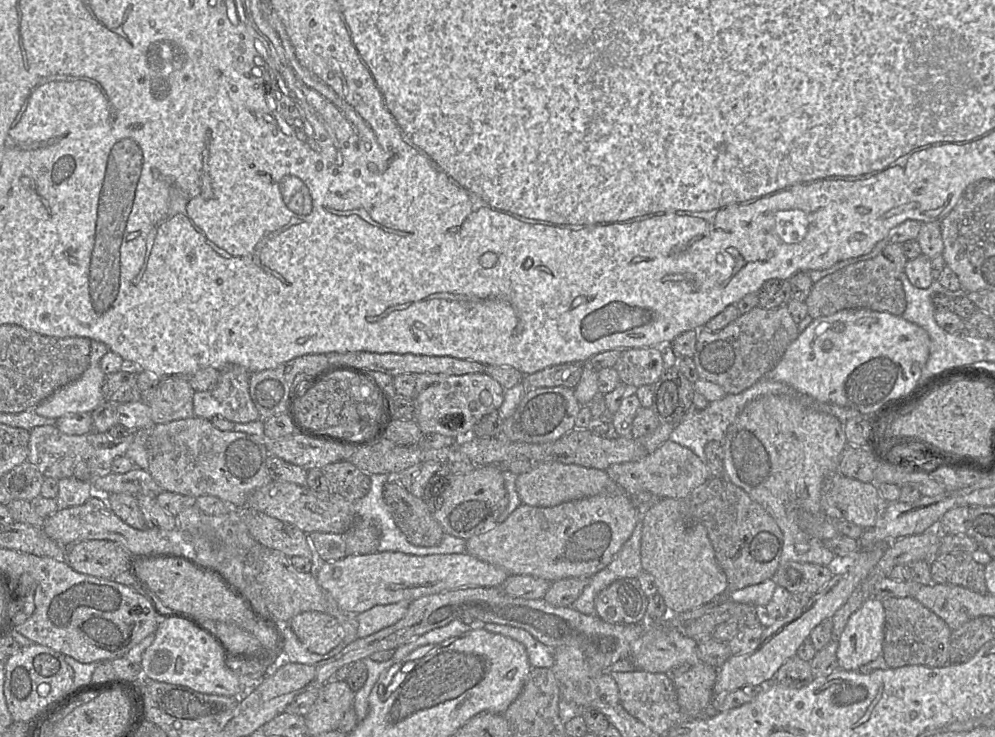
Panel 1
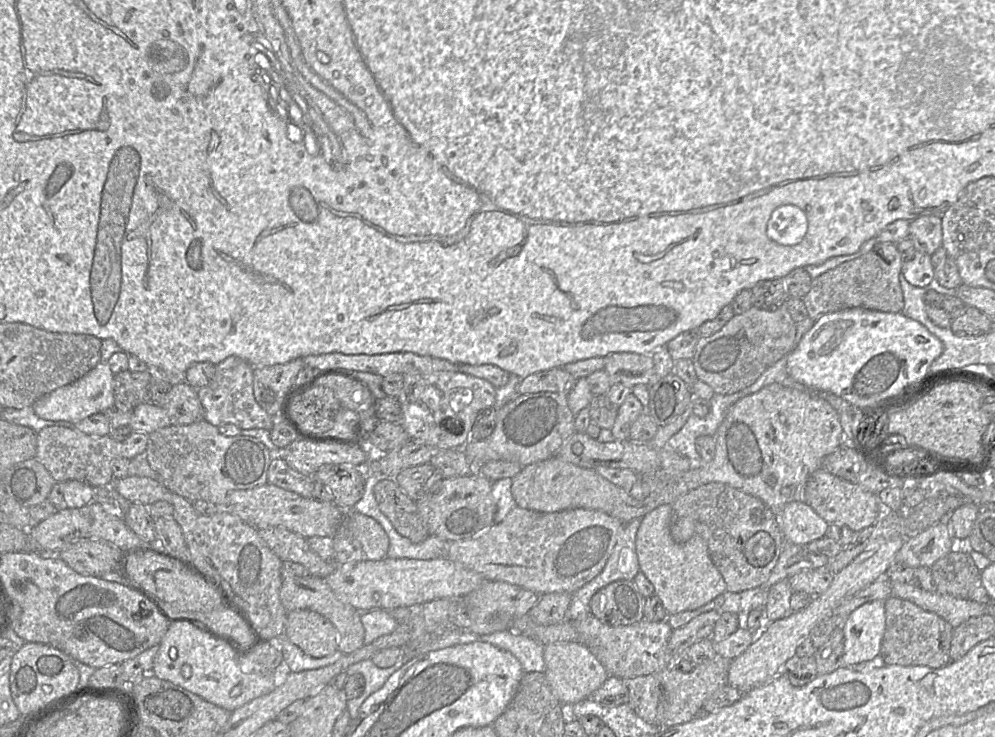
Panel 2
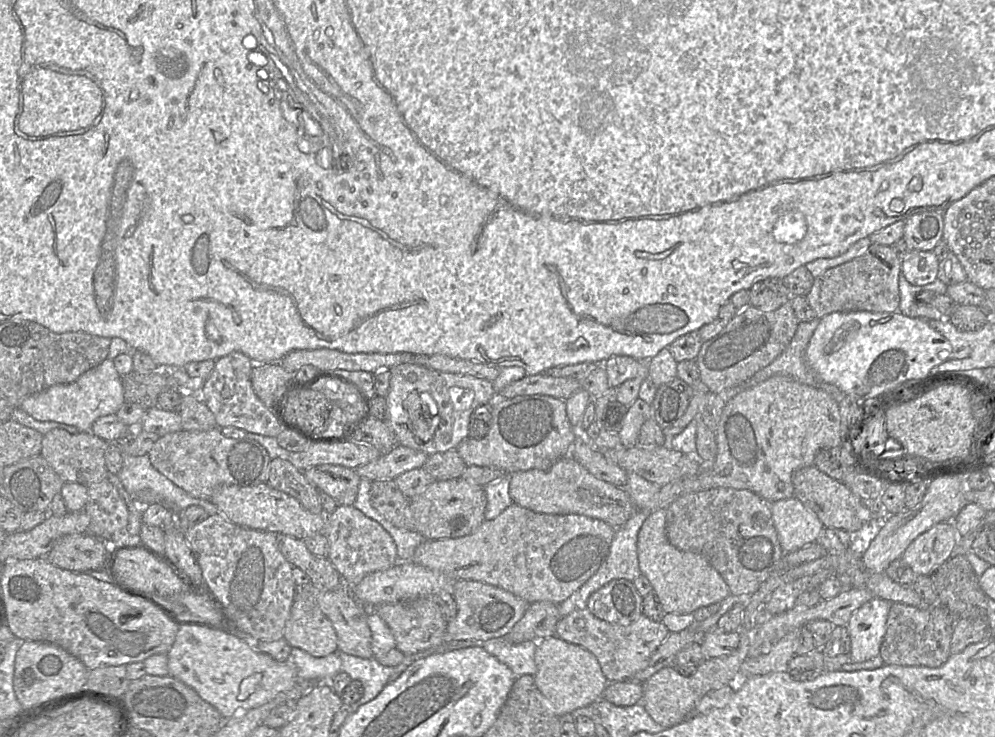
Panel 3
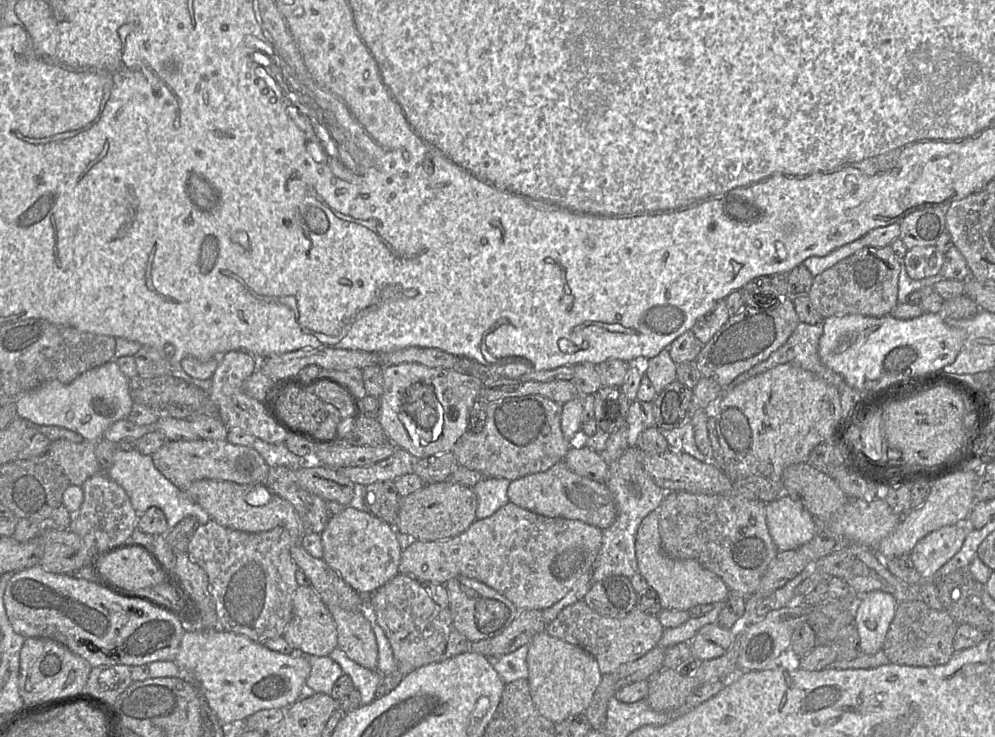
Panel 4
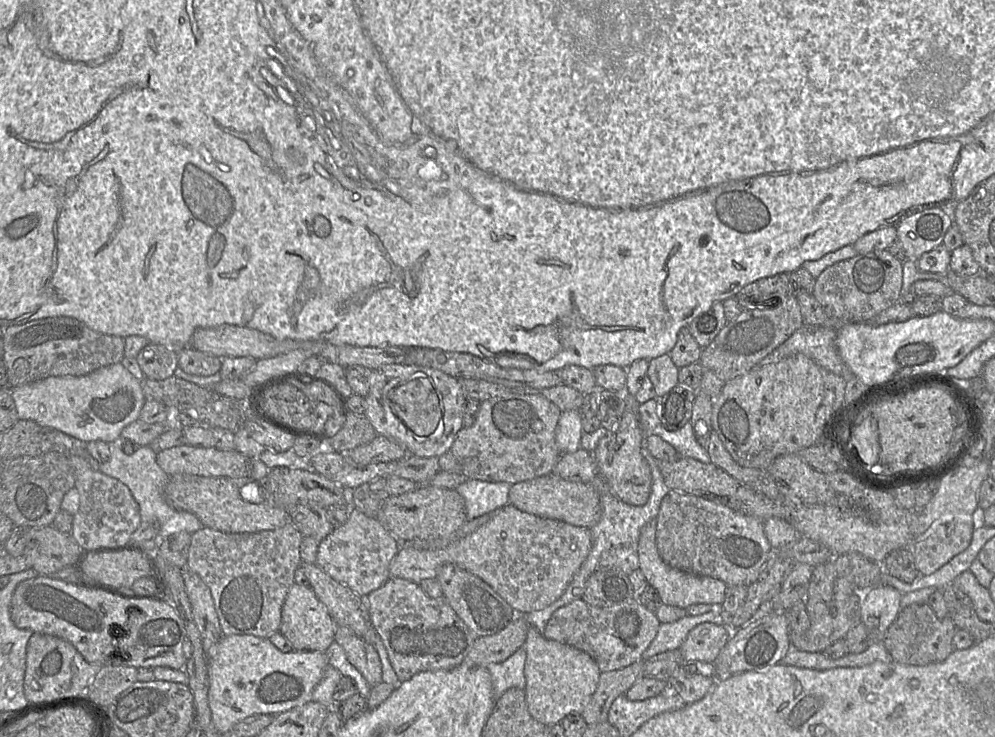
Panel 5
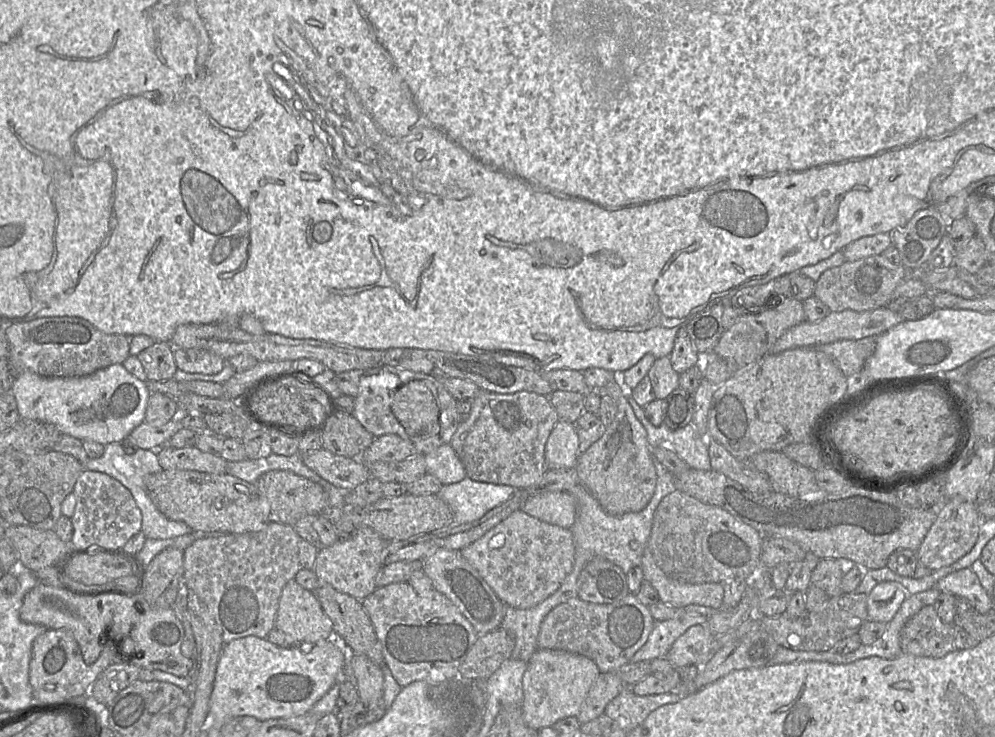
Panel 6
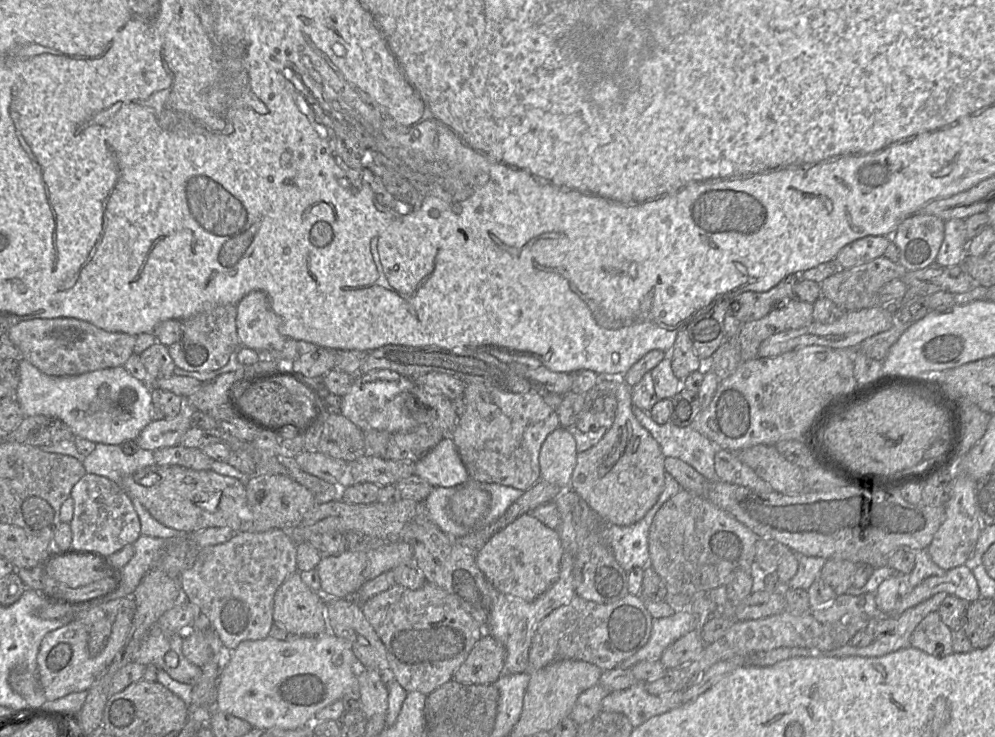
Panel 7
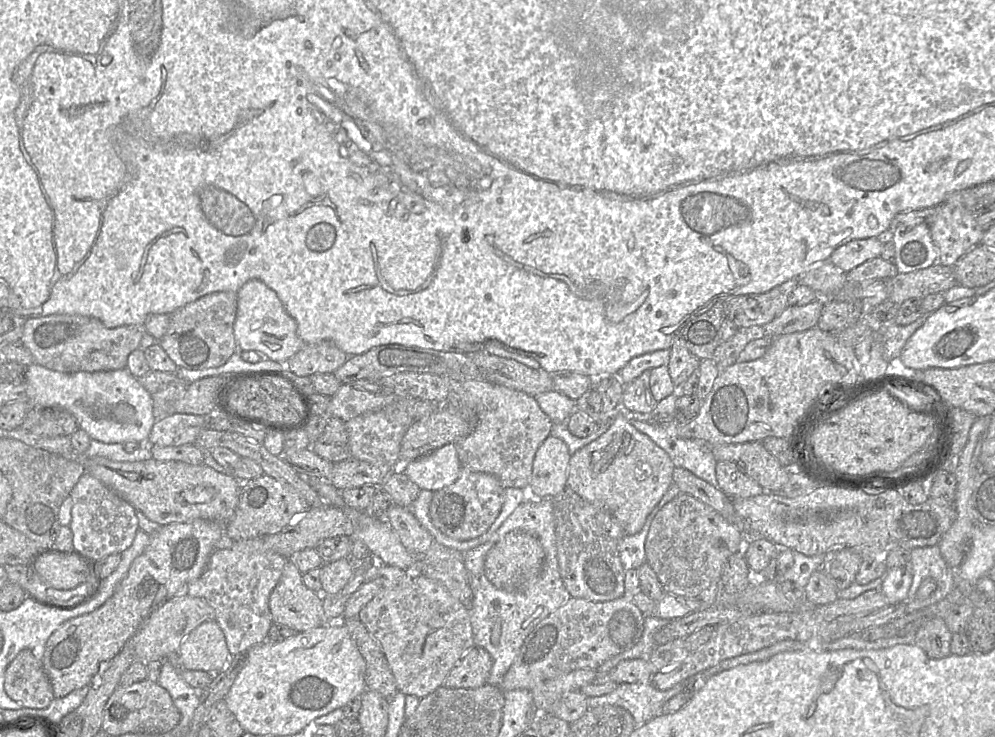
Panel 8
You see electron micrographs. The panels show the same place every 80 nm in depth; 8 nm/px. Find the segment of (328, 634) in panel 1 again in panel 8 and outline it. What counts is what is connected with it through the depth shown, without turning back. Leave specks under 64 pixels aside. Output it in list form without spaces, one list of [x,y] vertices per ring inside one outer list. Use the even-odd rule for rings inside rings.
[[[290,560],[285,564],[279,582],[270,594],[269,609],[273,623],[287,626],[296,633],[325,624],[322,594],[315,593],[303,583],[302,573]]]

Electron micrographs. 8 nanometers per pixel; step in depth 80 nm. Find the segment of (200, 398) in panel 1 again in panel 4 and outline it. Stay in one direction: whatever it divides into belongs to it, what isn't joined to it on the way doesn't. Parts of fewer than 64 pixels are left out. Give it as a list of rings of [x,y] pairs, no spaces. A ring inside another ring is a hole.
[[[229,351],[217,359],[209,396],[219,408],[222,423],[227,429],[240,428],[267,443],[283,443],[288,434],[266,414],[260,401],[248,396],[242,389],[244,381],[258,369],[259,359],[241,351]]]

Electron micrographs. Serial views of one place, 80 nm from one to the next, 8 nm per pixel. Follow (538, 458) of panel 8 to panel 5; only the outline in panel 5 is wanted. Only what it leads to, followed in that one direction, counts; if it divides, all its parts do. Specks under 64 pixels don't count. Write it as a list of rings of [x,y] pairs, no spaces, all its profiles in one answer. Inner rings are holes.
[[[580,410],[561,413],[555,429],[555,440],[562,454],[572,453],[581,448],[582,418]]]

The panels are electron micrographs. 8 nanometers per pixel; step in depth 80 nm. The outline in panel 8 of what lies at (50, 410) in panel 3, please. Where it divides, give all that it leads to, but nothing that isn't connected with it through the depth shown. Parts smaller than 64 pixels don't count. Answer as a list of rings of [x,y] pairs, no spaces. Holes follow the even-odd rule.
[[[31,364],[26,372],[27,401],[31,407],[59,408],[70,412],[78,427],[103,443],[147,443],[157,421],[151,394],[126,369],[63,373]]]

